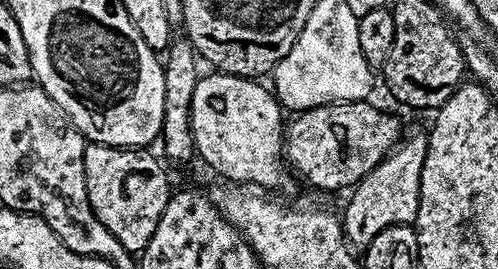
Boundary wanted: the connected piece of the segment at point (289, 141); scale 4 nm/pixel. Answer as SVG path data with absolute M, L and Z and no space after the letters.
M355 100L352 104L327 104L310 108L292 119L287 121L284 133L284 154L287 167L291 171L293 168L306 183L313 184L316 188L325 188L328 192L336 192L339 188L348 190L359 184L360 179L370 174L370 170L374 170L383 162L388 153L402 139L398 117L391 116L390 113L383 112L380 108L375 108L372 102L362 100Z

